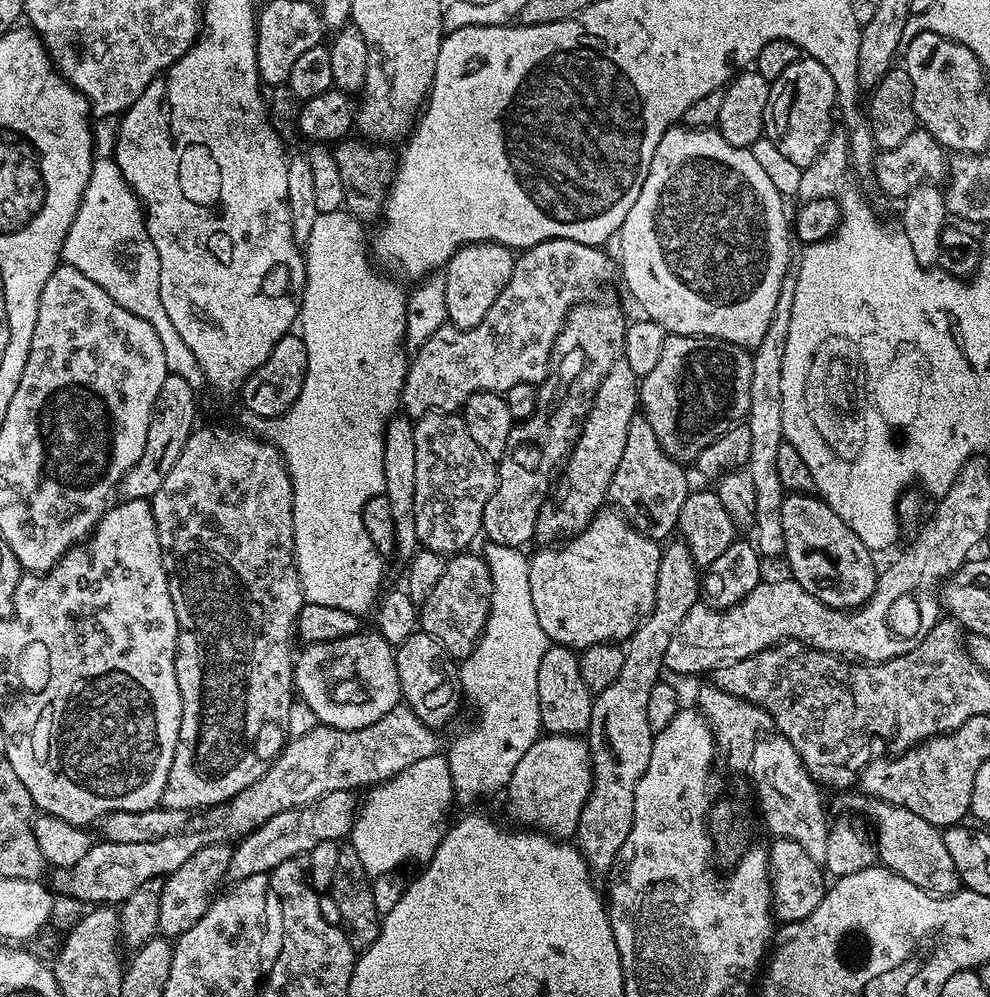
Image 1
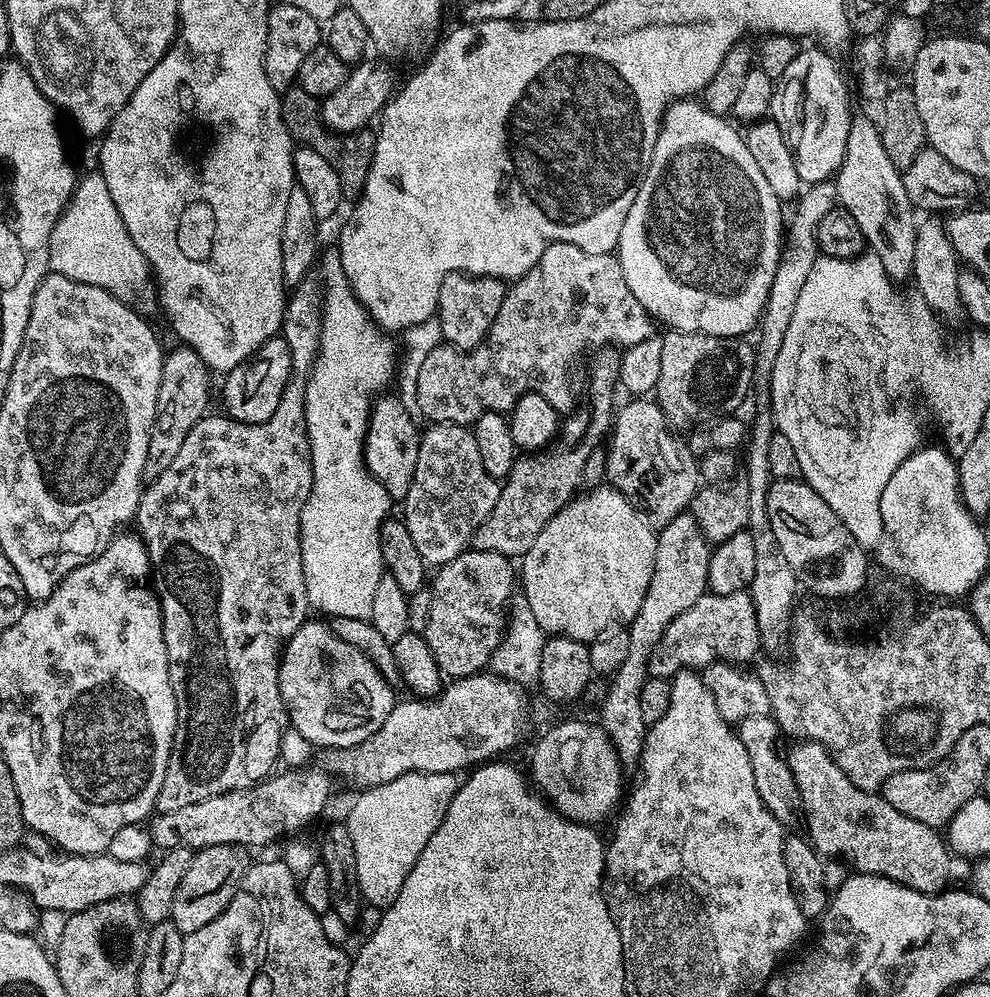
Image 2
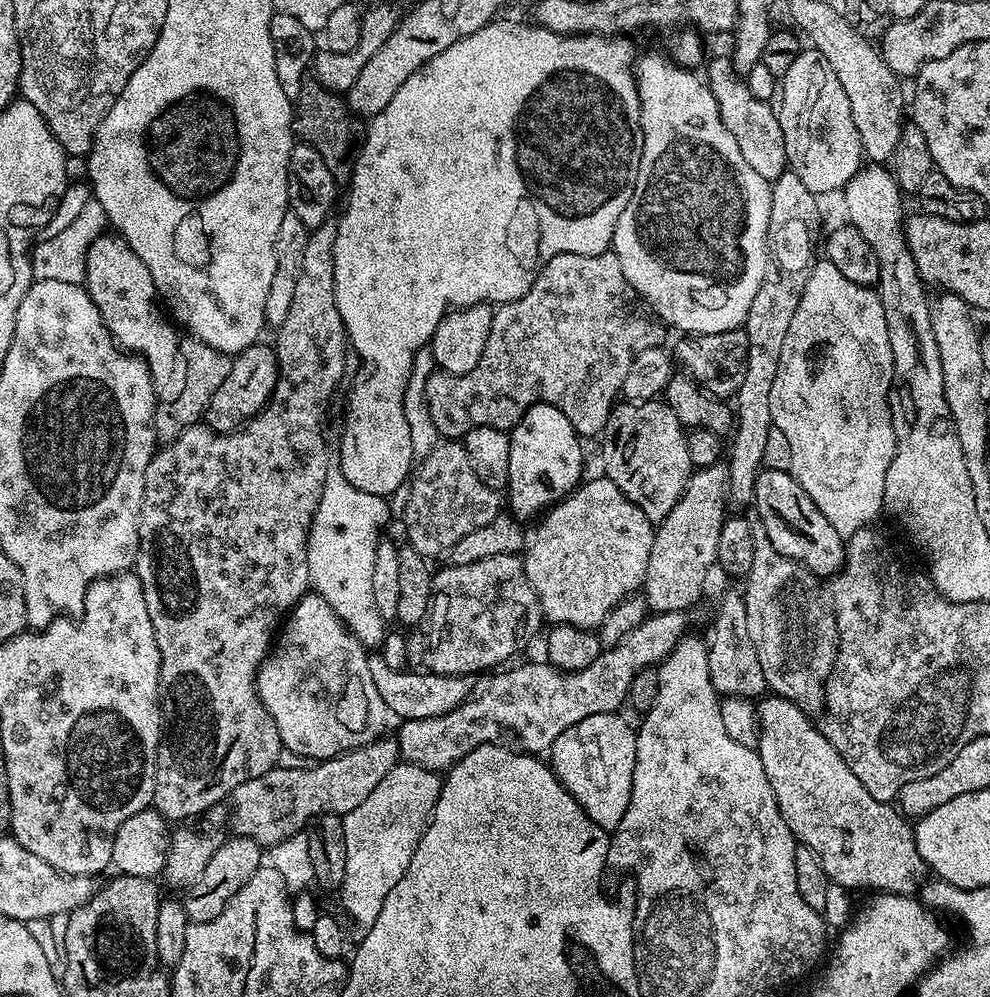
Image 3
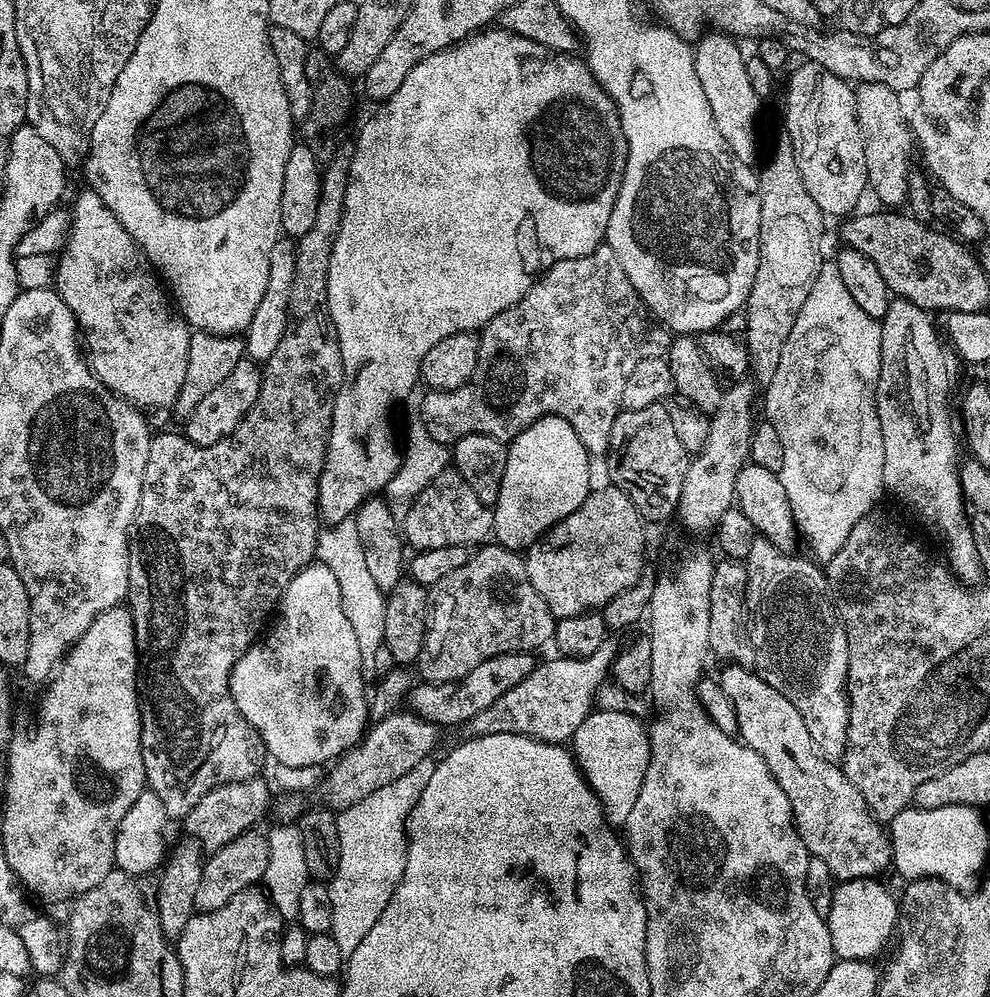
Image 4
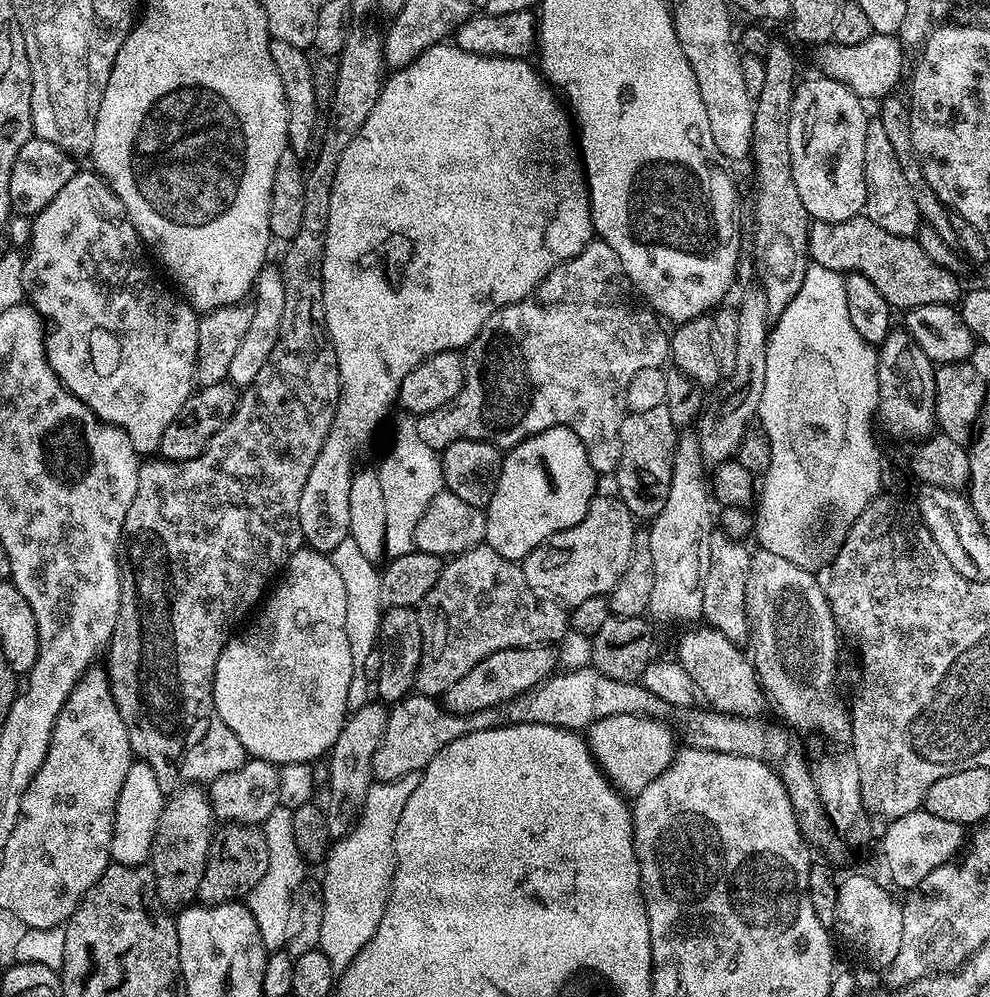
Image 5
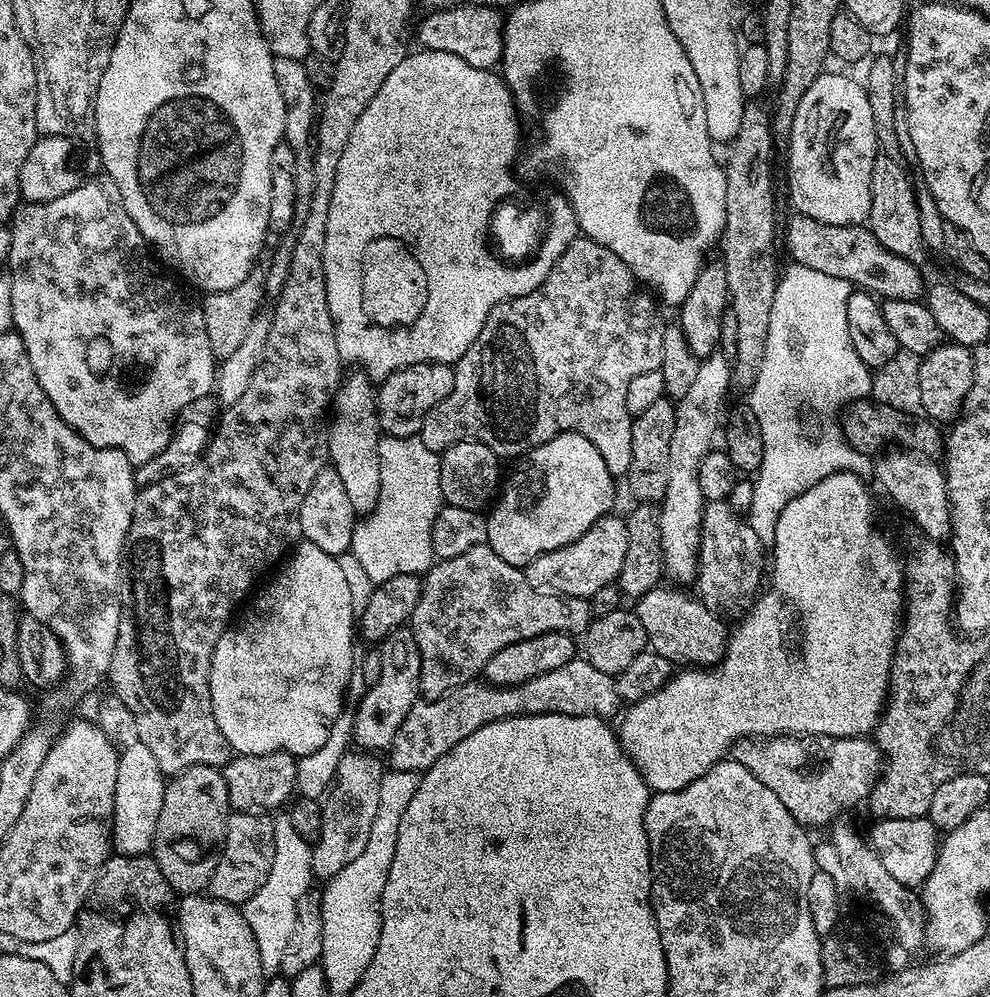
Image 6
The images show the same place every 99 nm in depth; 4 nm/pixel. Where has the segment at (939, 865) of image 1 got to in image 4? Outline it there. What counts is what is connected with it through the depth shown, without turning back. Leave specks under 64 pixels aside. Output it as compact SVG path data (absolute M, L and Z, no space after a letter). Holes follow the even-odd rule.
M728 664L721 668L724 669L718 674L718 681L737 714L739 739L762 757L778 786L782 786L792 807L792 822L808 847L809 857L820 856L822 862L830 866L830 874L837 881L879 877L879 872L893 863L892 841L885 825L866 806L858 786L854 786L839 763L821 756L814 746L814 738L810 738L806 730L806 722L802 722L802 714L798 714L791 702L774 690L774 686L765 682L759 672L744 668L741 664Z

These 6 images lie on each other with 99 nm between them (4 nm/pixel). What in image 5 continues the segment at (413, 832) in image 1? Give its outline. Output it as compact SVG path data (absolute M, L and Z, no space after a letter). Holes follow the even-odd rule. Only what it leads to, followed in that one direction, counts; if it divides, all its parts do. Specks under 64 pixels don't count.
M419 772L402 774L397 780L381 780L369 786L365 800L358 808L360 817L333 843L322 879L323 908L318 948L328 956L336 974L343 973L350 962L374 938L378 922L388 905L392 875L396 869L396 831L398 818L410 802L410 794L418 790Z

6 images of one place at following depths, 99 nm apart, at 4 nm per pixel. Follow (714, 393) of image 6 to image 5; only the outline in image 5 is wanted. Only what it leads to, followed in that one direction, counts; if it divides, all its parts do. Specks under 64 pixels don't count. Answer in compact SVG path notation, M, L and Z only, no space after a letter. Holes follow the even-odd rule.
M681 435L676 441L676 457L672 467L670 494L666 498L666 506L651 521L652 541L650 547L654 558L654 590L650 593L650 612L660 620L696 620L704 615L702 596L704 579L710 570L710 554L712 553L712 533L714 531L713 497L710 488L704 485L704 467L706 461L700 450L699 439L695 435Z

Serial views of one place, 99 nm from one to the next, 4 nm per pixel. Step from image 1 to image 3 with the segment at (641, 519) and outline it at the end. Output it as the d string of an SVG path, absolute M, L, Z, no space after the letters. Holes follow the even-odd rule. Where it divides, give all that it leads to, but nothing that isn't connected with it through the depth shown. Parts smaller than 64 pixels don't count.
M657 398L654 400L641 400L639 402L620 402L613 407L612 412L608 415L608 421L602 433L602 441L600 452L604 455L603 475L614 482L614 486L618 486L618 490L622 490L622 494L626 494L626 498L630 498L630 502L634 502L634 506L638 506L646 514L646 518L653 522L659 522L666 518L666 514L670 514L670 510L674 510L674 506L678 502L678 498L684 492L684 487L687 486L688 480L692 477L694 467L691 464L689 451L687 450L687 435L685 429L678 422L678 414L674 414L671 403L665 402L663 399Z

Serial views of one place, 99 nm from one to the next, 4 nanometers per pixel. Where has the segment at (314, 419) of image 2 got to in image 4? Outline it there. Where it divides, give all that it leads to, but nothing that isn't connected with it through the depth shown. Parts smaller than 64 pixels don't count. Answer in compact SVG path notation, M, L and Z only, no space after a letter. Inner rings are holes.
M349 518L325 527L316 541L315 559L330 569L338 581L338 590L342 590L342 610L346 610L346 618L350 627L358 637L358 654L362 654L362 662L370 666L374 662L374 654L384 647L384 627L386 626L386 593L370 578L370 569L366 567L366 554L362 546L362 538L358 532L355 519Z

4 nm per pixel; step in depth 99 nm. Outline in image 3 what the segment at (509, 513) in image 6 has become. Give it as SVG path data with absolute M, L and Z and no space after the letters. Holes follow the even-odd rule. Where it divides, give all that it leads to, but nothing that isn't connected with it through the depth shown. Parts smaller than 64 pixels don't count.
M535 404L530 406L530 410L526 410L526 414L522 414L522 418L516 423L510 430L508 438L510 442L510 470L508 471L508 487L506 489L506 504L510 509L511 515L516 518L525 518L524 516L536 516L539 517L541 513L552 507L553 504L564 499L573 488L577 487L581 483L582 477L585 475L584 472L584 448L582 445L581 437L576 435L574 426L570 422L570 418L566 418L566 414L562 414L562 410L558 410L554 406L549 404Z

